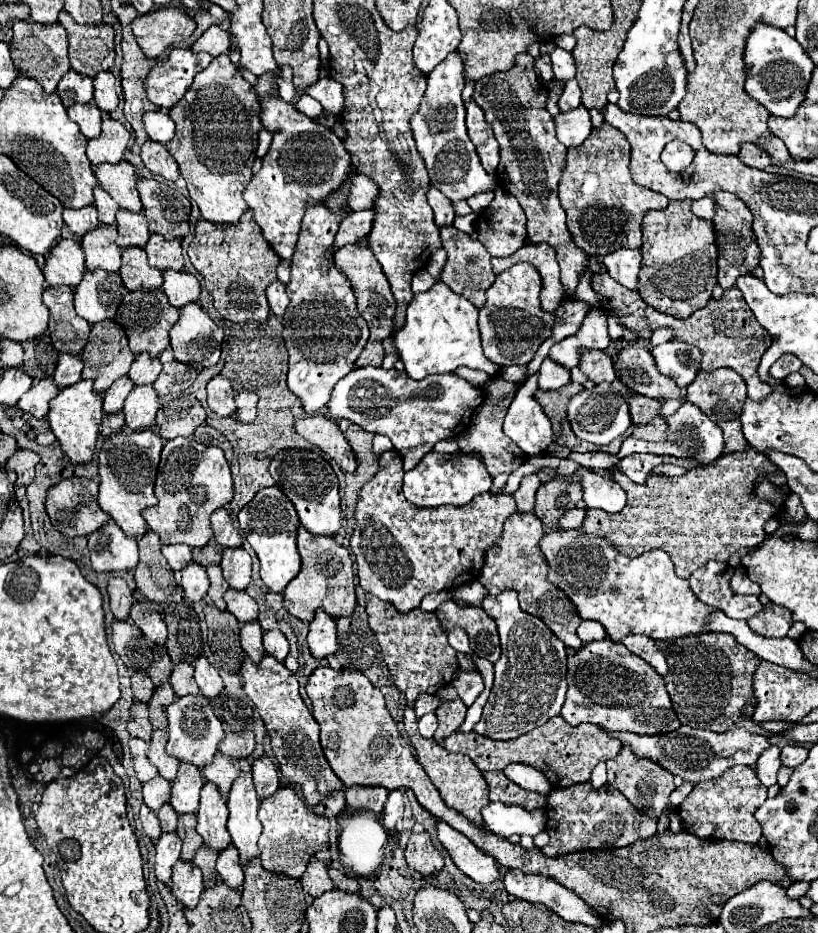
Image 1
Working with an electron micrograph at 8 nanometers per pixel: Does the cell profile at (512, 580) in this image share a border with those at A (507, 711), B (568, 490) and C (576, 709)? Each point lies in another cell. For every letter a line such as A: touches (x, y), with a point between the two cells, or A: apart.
A: touches (534, 616)
B: touches (540, 520)
C: touches (578, 649)

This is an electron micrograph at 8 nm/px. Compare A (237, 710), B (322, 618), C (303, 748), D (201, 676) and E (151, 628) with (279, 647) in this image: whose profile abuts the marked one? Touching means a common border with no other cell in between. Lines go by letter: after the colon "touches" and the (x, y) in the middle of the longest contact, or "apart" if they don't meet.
A: apart
B: apart
C: touches (274, 657)
D: apart
E: apart

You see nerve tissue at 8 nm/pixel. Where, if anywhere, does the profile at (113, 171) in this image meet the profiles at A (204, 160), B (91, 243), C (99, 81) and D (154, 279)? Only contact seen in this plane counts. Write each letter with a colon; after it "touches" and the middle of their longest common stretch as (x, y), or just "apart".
A: apart
B: apart
C: apart
D: apart

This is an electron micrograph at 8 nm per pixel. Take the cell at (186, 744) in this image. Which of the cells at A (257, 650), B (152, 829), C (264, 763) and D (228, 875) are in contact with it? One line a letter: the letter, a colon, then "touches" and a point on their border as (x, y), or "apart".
A: apart
B: apart
C: apart
D: apart

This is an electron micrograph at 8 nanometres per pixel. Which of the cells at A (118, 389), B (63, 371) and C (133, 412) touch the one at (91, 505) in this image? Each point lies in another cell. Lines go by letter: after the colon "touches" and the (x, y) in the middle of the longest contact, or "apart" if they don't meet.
A: apart
B: apart
C: apart

